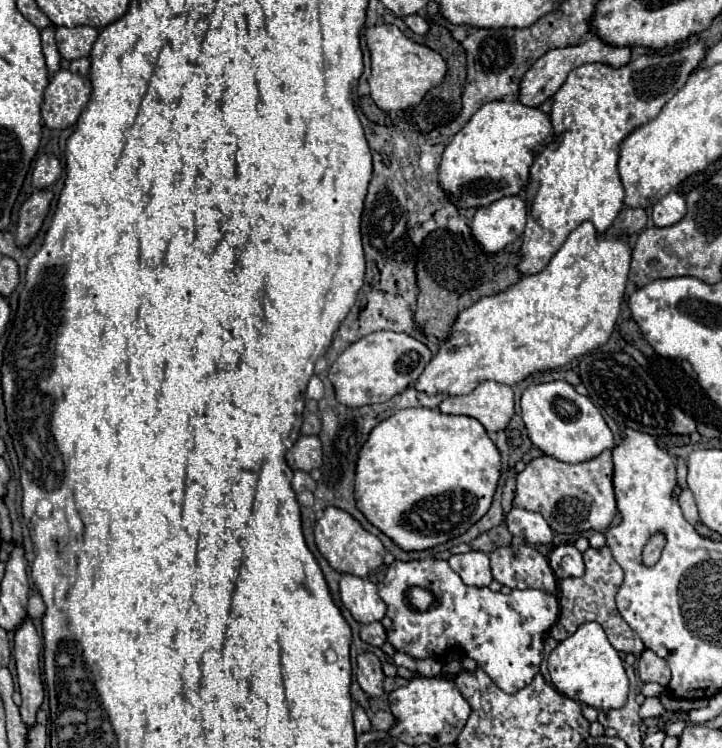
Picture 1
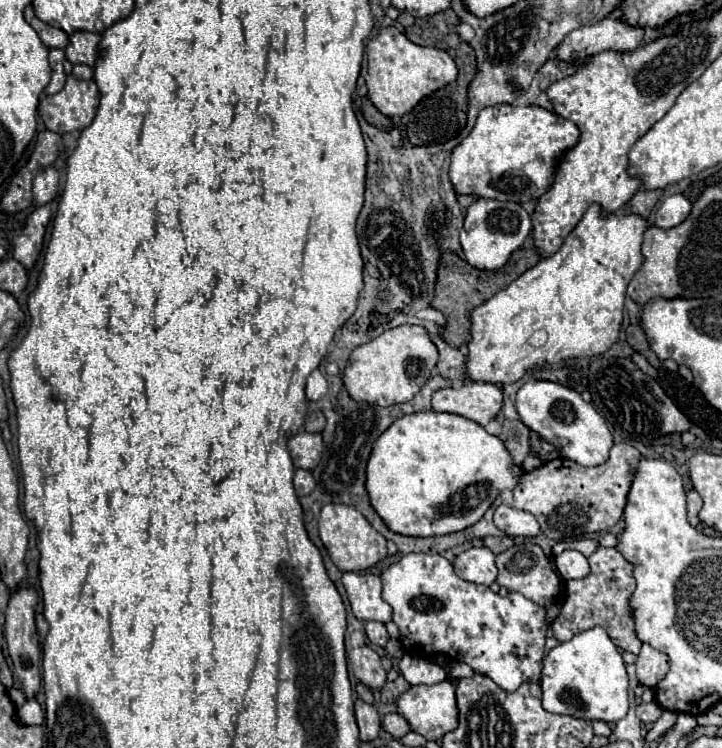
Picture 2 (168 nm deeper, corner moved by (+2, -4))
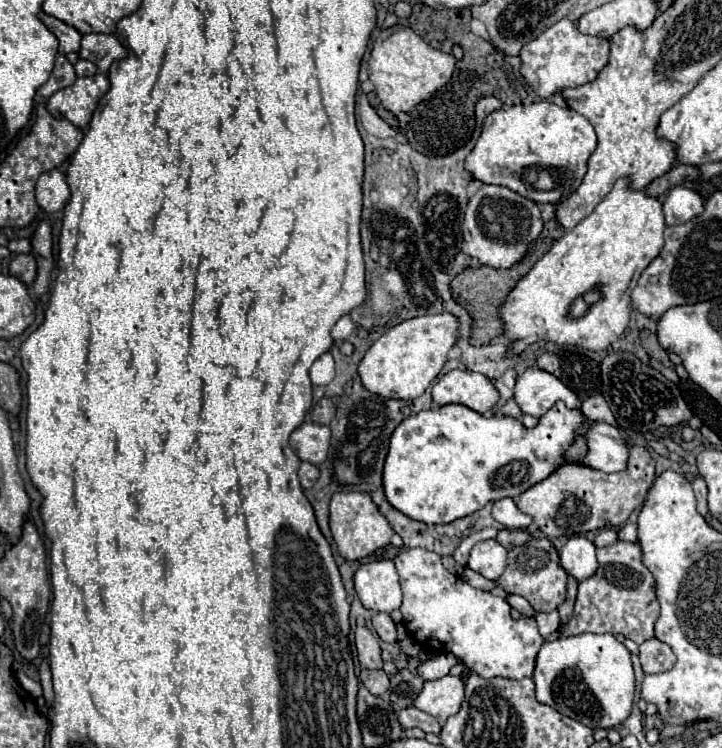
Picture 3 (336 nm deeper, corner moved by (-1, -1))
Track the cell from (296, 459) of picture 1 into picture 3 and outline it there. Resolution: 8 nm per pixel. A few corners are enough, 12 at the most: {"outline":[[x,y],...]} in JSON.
{"outline":[[304,422],[288,444],[300,460],[322,464],[330,428]]}

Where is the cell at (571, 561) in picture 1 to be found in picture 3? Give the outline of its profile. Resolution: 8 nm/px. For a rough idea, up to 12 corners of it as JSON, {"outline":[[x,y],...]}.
{"outline":[[572,536],[560,562],[576,582],[598,568],[596,546]]}

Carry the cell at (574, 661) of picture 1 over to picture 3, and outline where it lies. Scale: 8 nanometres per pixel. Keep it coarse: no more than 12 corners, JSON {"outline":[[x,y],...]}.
{"outline":[[612,634],[544,642],[536,700],[598,730],[632,712],[630,650]]}

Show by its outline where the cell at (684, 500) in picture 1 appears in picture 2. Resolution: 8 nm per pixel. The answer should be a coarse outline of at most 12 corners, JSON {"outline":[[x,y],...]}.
{"outline":[[697,491],[687,493],[687,521],[699,525],[697,513],[703,505]]}

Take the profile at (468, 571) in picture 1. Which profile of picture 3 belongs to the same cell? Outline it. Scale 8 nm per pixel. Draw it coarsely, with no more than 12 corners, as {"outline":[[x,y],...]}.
{"outline":[[498,540],[476,542],[468,568],[496,580],[508,550]]}

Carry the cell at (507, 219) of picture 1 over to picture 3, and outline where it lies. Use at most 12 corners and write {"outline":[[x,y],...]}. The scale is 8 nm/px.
{"outline":[[484,184],[468,202],[462,250],[510,268],[542,232],[536,202]]}

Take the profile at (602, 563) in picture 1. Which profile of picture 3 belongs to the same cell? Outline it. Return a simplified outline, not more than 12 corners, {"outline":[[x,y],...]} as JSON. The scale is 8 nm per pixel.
{"outline":[[638,542],[596,550],[562,636],[654,638],[654,576]]}

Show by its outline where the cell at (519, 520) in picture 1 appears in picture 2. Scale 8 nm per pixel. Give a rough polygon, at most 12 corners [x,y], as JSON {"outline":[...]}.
{"outline":[[497,507],[495,525],[509,537],[537,537],[531,513]]}

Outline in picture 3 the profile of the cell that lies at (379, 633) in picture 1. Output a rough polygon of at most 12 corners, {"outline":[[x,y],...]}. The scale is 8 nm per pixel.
{"outline":[[388,614],[372,618],[374,630],[384,642],[396,642],[396,624]]}

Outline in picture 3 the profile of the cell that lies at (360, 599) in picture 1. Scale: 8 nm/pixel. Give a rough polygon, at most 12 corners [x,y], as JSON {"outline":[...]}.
{"outline":[[392,560],[362,564],[356,594],[368,610],[402,604]]}

